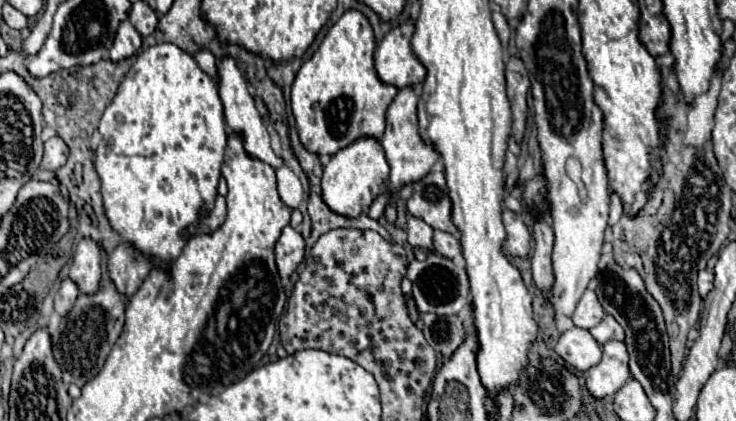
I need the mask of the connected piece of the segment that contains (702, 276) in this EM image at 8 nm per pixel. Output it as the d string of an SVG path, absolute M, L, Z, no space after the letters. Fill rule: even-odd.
M701 270L701 272L698 272L697 287L699 294L701 294L701 298L705 298L705 296L711 292L711 288L713 288L713 280L715 280L713 272L709 272L709 270Z

